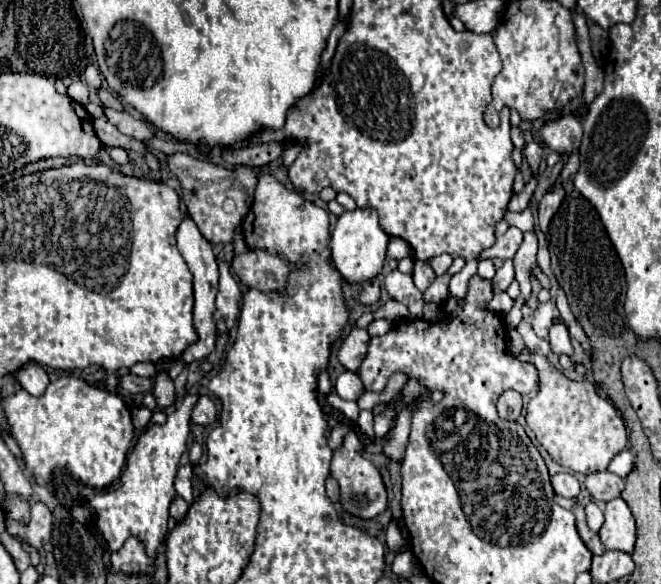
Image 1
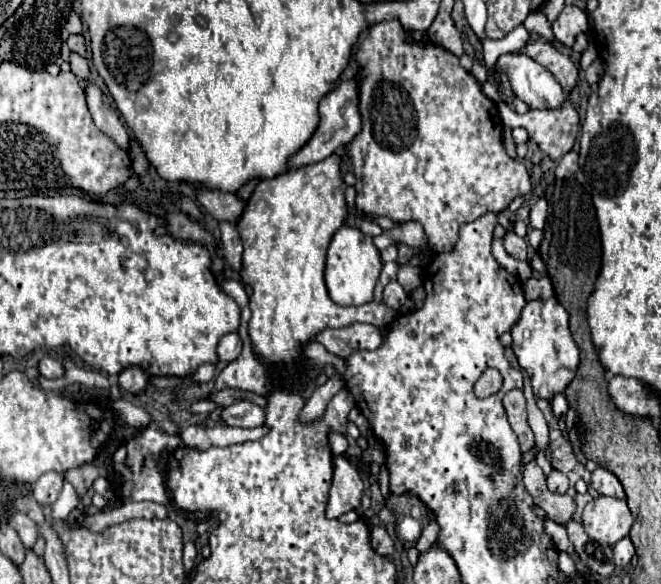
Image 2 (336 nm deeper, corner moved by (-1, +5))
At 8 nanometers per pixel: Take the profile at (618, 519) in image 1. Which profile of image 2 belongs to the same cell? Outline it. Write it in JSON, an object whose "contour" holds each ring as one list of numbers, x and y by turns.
{"contour":[[601,495,585,505,583,525,593,541,601,545,615,545,619,539,629,535,633,515,627,501]]}

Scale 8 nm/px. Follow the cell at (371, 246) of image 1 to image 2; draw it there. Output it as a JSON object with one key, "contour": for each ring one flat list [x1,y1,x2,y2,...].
{"contour":[[343,225,331,239,327,251,327,267,325,267,325,283,329,289,329,297,337,305,365,305,373,301,373,289,381,273,381,257,377,247,373,245,373,237,361,233,361,229]]}

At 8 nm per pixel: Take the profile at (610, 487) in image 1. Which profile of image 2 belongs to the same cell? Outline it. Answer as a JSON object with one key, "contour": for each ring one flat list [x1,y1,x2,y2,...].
{"contour":[[597,467,593,473,591,473,591,487,601,493,601,495,609,495,609,497,617,497,617,499,625,499,625,491,623,491,623,485,619,483,619,479,603,469,603,467]]}

